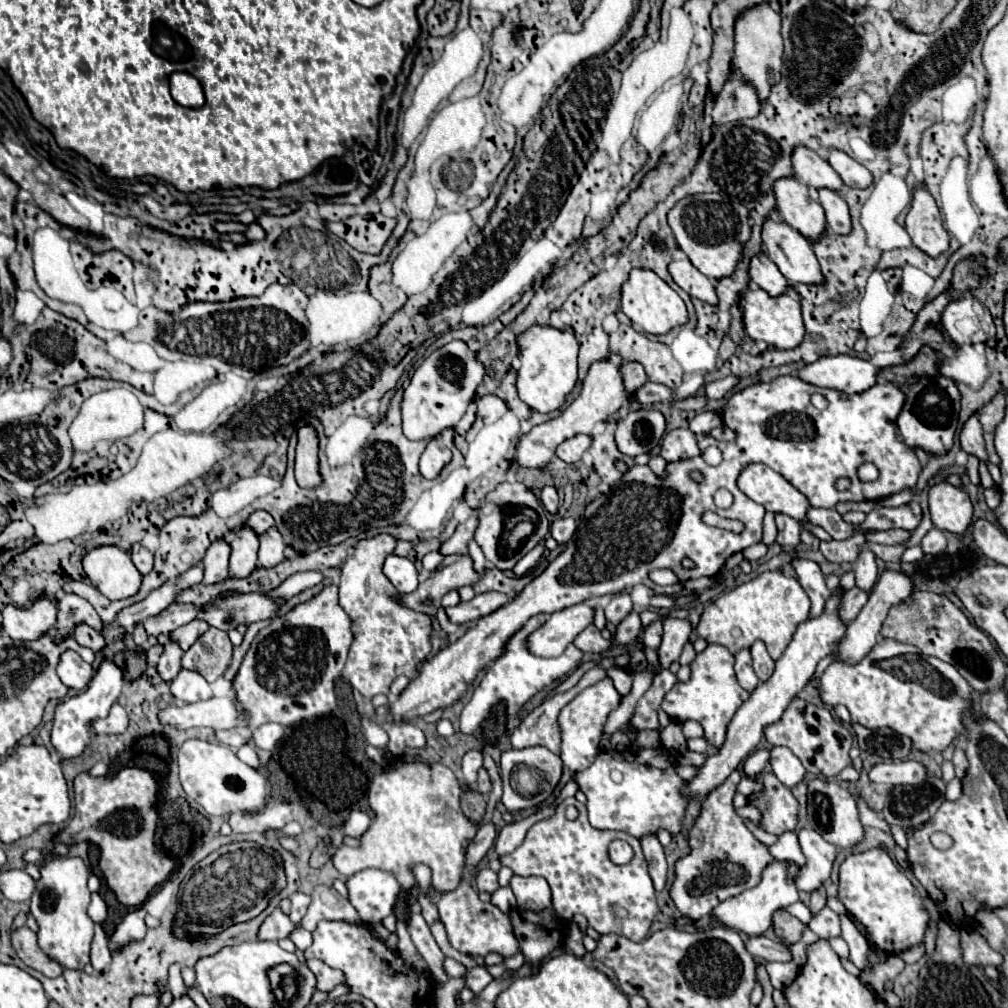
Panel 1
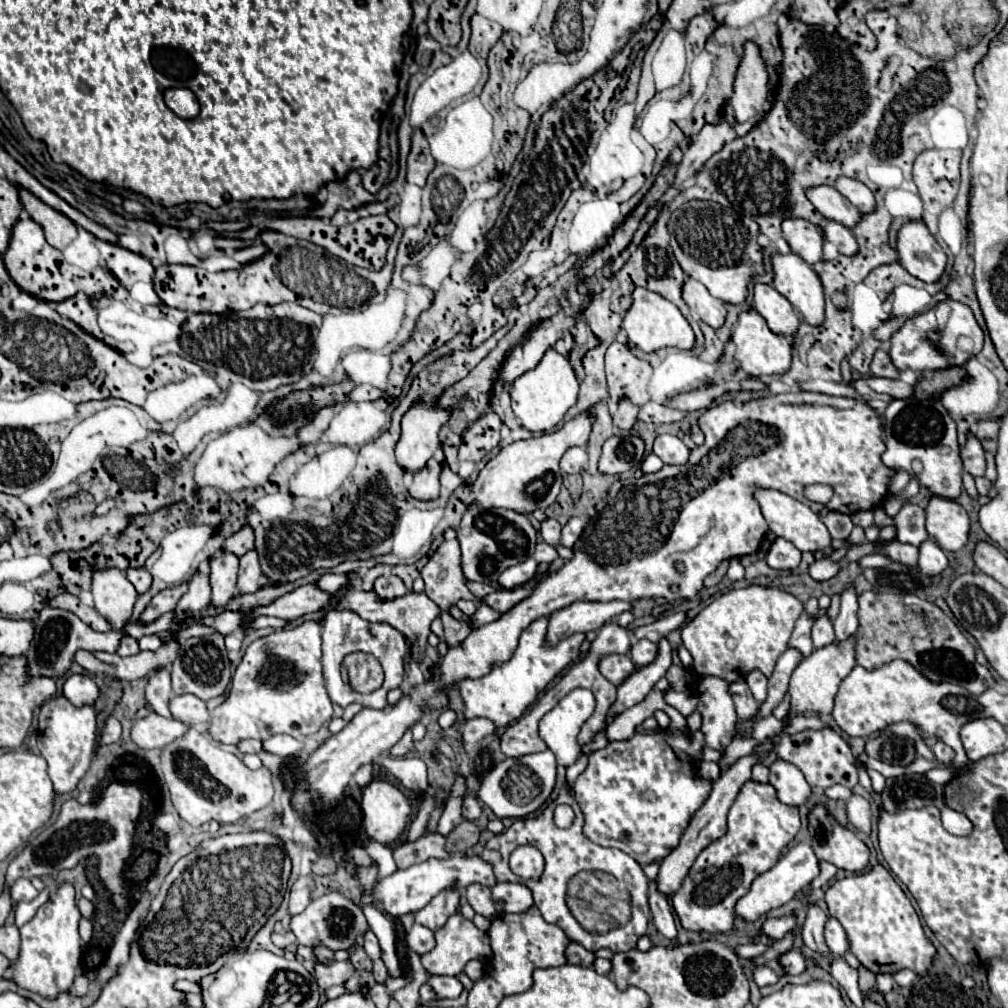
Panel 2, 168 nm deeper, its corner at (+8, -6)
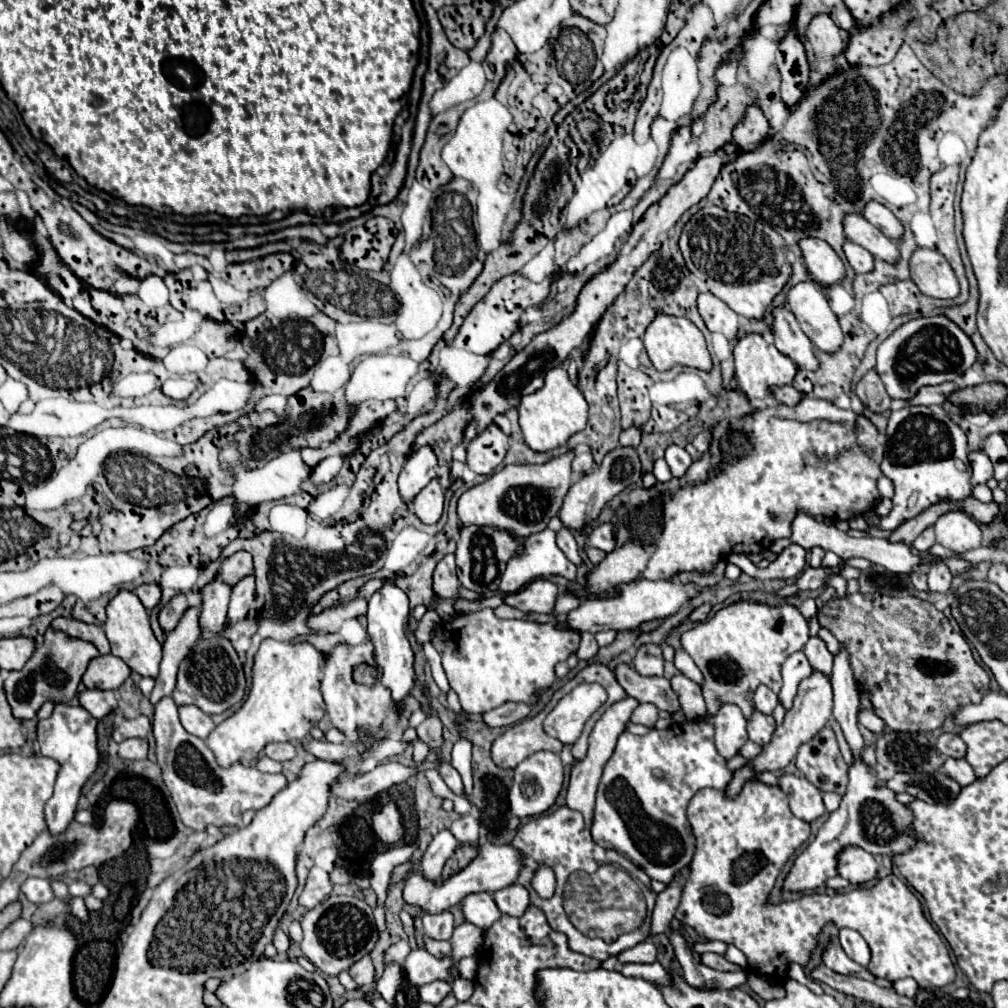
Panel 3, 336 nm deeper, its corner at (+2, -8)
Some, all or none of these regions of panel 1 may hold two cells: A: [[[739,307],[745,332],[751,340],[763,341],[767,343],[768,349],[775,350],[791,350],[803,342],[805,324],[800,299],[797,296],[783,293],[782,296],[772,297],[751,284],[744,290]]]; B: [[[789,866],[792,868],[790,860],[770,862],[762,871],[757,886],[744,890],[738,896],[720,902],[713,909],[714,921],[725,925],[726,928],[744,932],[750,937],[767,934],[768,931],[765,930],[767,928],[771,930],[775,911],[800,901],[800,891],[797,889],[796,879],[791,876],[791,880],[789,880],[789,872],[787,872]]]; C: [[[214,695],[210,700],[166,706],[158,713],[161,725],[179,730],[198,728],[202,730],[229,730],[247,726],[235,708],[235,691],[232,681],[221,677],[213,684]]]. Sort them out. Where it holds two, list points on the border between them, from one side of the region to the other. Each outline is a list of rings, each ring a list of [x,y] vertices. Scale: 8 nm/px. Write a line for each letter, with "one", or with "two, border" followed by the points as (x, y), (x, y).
A: one
B: one
C: one

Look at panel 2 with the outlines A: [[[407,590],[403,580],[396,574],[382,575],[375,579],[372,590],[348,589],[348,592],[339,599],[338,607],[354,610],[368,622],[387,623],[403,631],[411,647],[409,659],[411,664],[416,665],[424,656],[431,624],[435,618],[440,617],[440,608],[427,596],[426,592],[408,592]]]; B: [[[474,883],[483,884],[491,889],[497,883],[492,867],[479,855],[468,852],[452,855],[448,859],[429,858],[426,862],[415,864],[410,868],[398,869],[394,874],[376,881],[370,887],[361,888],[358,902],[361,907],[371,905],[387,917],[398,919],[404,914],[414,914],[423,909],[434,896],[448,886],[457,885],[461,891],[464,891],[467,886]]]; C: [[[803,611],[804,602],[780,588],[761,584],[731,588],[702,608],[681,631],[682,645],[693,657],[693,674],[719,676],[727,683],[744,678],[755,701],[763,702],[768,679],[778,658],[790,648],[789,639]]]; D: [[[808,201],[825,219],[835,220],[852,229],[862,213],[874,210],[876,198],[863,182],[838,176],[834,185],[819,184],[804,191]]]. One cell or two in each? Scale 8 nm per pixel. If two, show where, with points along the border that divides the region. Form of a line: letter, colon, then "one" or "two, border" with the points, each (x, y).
A: two, border (374, 589), (383, 598), (396, 597), (407, 593)
B: one
C: two, border (744, 677), (751, 669), (755, 668), (767, 679)
D: two, border (834, 185), (847, 200), (861, 213)

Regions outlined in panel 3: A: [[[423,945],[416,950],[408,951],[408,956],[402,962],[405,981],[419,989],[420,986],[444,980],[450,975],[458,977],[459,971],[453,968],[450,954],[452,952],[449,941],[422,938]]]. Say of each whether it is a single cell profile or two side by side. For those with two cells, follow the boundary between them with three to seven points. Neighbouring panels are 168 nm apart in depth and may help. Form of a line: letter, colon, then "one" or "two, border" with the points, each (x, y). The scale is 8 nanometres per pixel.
A: two, border (422, 945), (437, 958), (449, 957)

